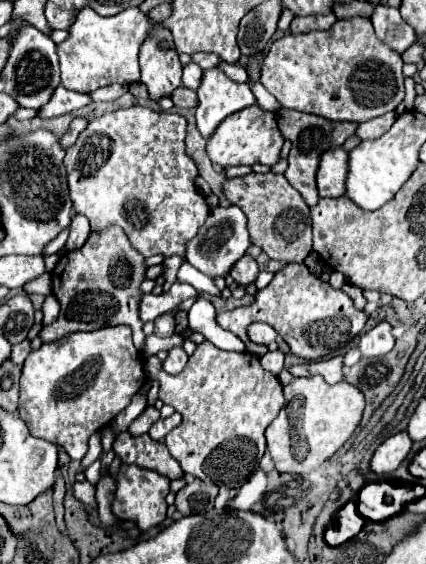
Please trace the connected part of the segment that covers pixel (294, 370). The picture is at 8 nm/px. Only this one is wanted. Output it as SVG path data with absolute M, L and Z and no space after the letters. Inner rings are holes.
M334 356L330 360L306 362L306 364L300 364L300 366L290 366L288 372L292 376L314 376L314 374L320 374L328 384L336 384L336 382L344 380L342 356Z

